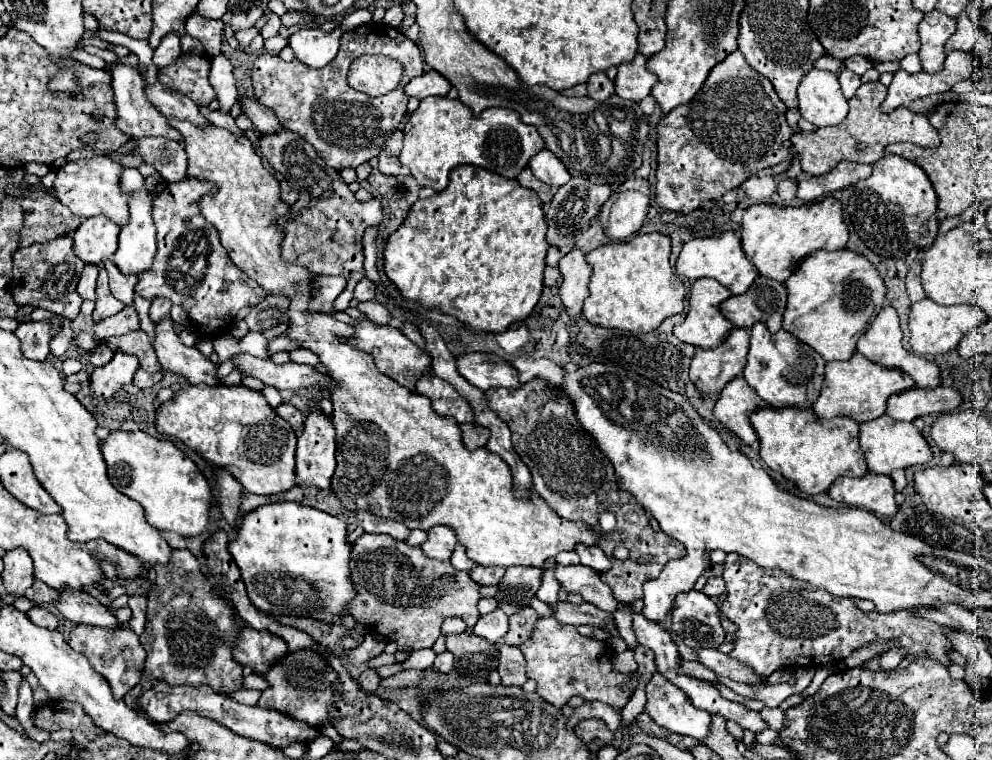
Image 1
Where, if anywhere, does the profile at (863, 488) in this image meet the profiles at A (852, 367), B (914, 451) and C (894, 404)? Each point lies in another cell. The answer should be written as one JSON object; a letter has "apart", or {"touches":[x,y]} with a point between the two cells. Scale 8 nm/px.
{"A":"apart","B":{"touches":[878,473]},"C":"apart"}

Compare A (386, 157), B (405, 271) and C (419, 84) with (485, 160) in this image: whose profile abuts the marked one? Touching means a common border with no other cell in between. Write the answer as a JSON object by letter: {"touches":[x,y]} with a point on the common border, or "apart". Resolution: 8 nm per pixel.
{"A":{"touches":[401,148]},"B":{"touches":[475,166]},"C":{"touches":[432,96]}}

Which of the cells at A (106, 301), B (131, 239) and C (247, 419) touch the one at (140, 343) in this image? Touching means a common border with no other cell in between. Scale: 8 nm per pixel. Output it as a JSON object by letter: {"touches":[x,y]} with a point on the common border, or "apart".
{"A":"apart","B":"apart","C":"apart"}

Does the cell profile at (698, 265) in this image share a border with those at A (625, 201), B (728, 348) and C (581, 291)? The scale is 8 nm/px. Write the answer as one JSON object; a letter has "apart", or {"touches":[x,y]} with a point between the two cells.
{"A":"apart","B":"apart","C":"apart"}

